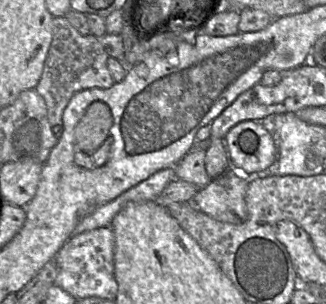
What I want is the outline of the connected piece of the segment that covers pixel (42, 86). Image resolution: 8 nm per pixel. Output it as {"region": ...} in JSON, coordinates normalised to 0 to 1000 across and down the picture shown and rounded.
{"region":[[[199,56],[163,59],[160,138],[107,293],[138,329],[147,398],[172,457],[190,447],[193,372],[227,309],[279,289],[334,293],[350,280],[328,220],[331,191],[301,125],[279,112],[252,118]]]}

